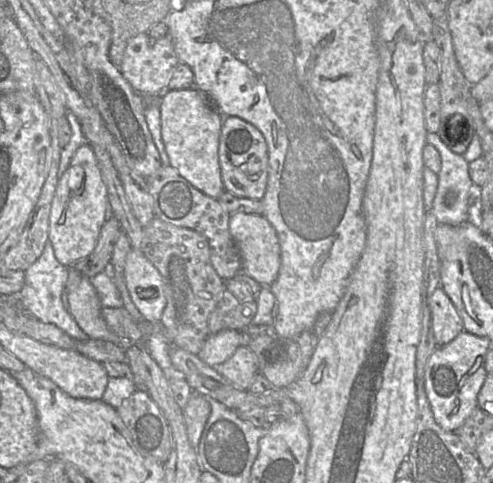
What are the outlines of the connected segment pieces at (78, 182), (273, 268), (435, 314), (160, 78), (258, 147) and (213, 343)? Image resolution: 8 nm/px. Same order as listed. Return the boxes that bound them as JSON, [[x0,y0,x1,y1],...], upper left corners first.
[[48,142,110,267],[229,213,280,287],[430,286,464,347],[119,33,179,96],[218,117,268,199],[197,329,241,367]]

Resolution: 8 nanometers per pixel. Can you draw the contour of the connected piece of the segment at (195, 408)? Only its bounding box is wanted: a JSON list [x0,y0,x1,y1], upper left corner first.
[183,393,211,449]

